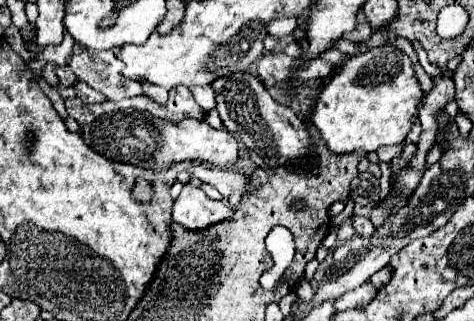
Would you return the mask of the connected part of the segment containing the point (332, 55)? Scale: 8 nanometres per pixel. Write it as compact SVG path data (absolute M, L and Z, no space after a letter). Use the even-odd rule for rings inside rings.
M329 49L323 52L319 57L328 63L341 65L349 58L349 55L336 49Z

